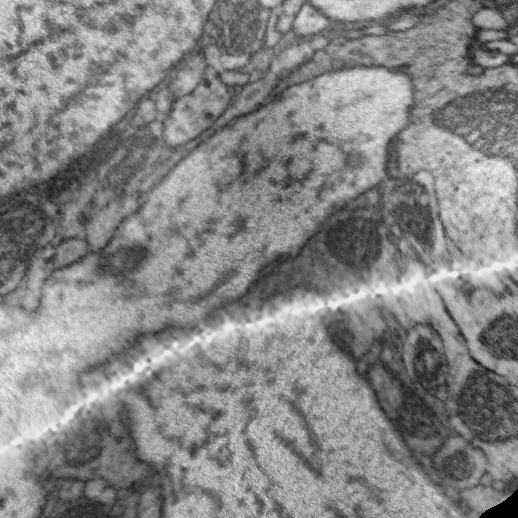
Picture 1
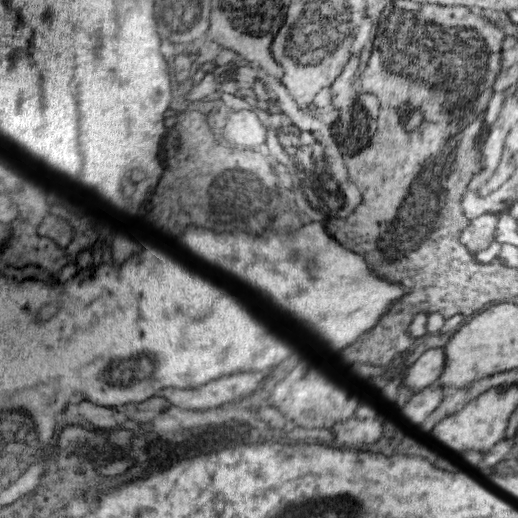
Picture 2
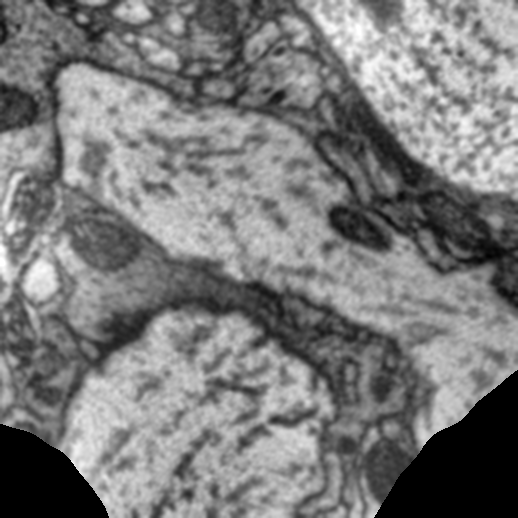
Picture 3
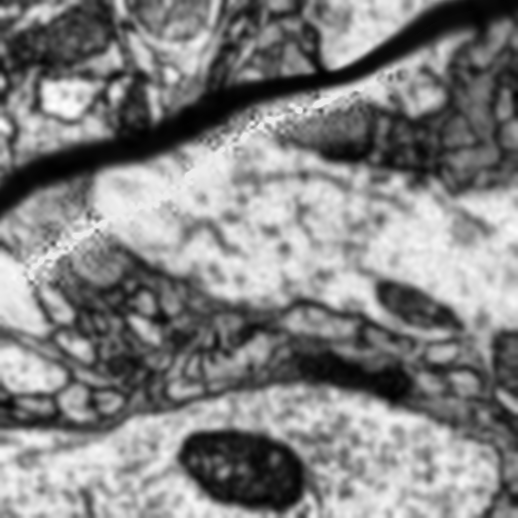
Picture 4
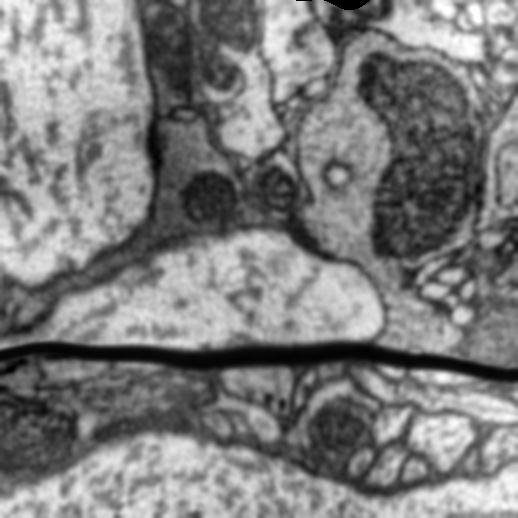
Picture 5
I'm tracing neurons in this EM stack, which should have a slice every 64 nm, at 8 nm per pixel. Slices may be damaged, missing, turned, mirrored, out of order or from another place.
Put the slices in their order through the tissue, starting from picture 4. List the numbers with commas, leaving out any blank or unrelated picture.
4, 2, 3, 1, 5

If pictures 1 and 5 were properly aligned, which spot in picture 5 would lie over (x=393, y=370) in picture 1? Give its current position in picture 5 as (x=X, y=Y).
(x=178, y=88)

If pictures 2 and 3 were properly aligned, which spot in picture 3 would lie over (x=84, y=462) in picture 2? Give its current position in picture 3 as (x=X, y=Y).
(x=467, y=224)

